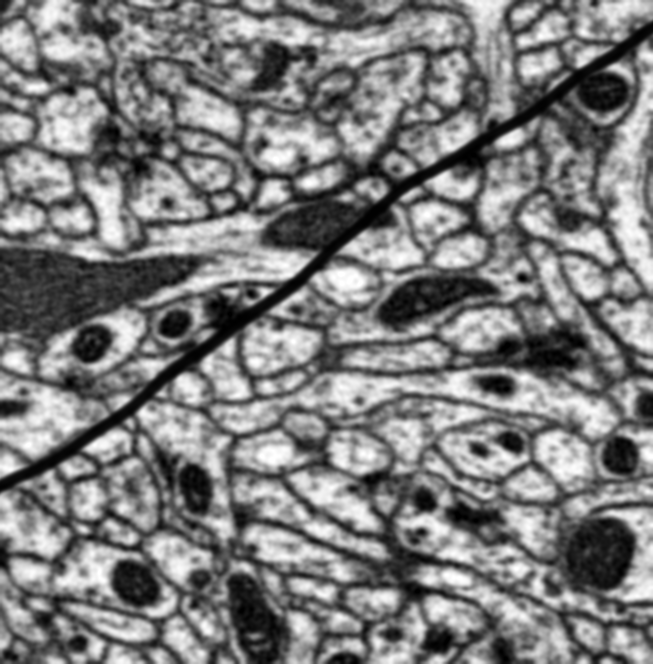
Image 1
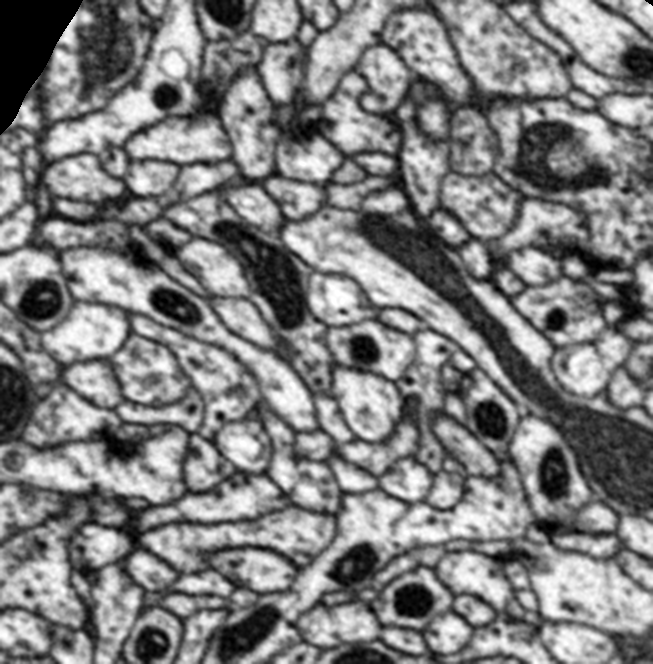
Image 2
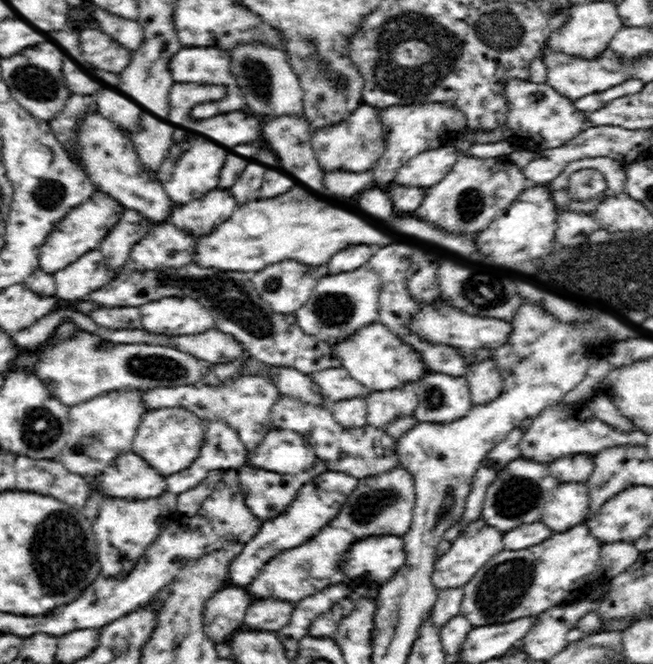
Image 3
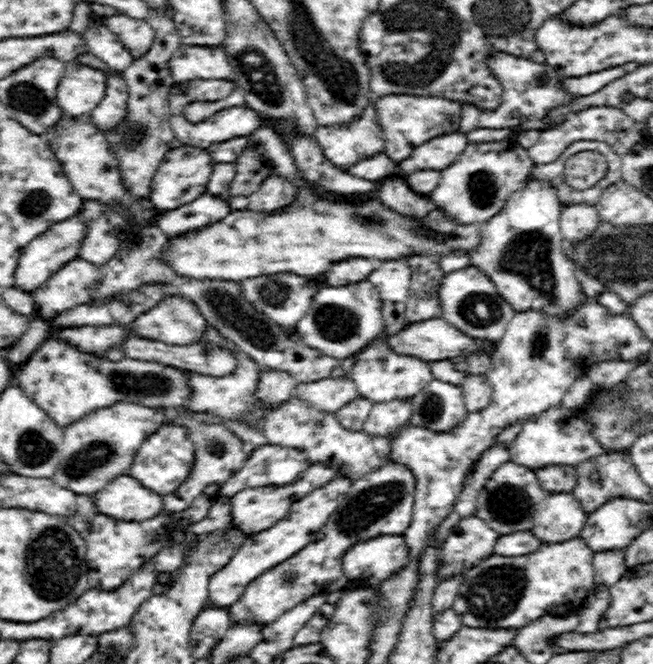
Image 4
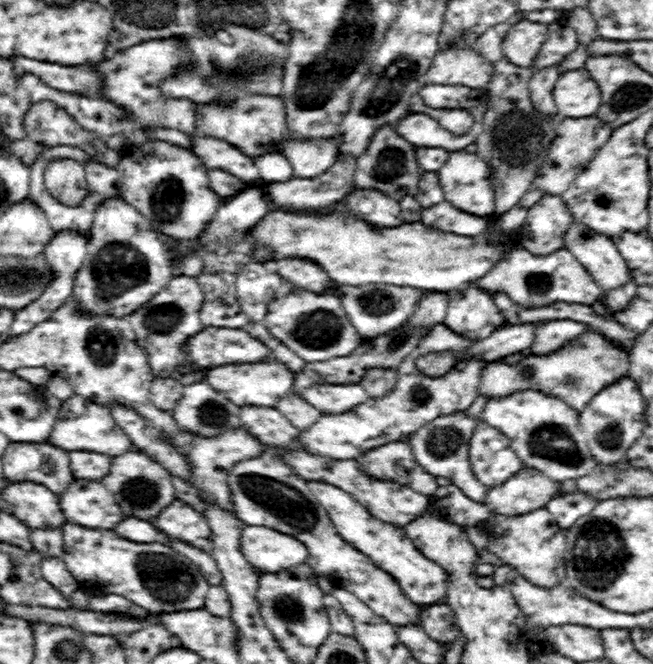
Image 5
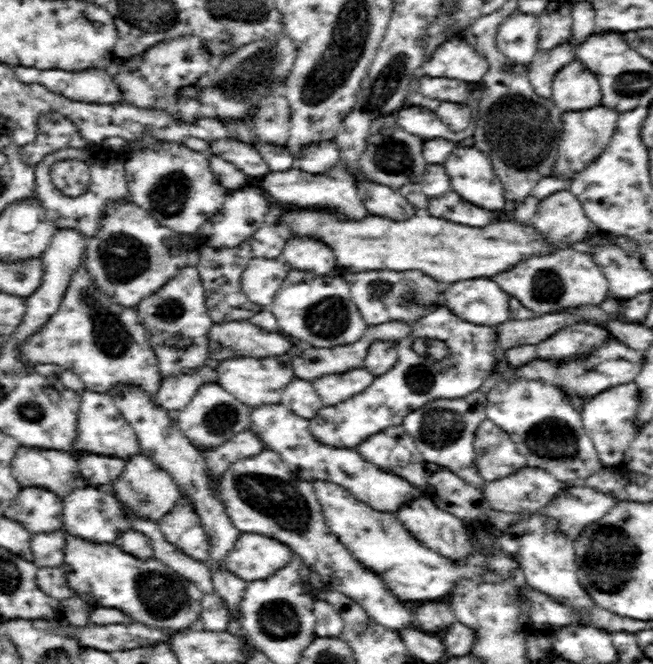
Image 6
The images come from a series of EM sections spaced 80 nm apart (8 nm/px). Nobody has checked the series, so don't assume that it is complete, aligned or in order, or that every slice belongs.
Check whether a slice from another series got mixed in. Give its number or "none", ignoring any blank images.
none

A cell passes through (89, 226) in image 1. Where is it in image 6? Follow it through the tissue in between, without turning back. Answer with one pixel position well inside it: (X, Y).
(66, 253)

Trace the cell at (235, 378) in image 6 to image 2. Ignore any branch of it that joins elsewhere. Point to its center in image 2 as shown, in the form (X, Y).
(372, 407)

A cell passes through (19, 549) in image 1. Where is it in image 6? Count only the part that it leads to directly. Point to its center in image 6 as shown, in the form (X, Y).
(40, 510)

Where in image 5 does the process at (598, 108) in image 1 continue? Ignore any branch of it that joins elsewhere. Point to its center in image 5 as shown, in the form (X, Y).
(629, 93)

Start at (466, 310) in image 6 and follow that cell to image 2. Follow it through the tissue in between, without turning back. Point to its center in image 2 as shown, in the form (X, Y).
(220, 274)

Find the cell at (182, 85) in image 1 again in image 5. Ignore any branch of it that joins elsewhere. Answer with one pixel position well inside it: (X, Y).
(255, 123)

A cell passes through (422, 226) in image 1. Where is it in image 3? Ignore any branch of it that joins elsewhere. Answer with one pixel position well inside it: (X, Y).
(201, 216)

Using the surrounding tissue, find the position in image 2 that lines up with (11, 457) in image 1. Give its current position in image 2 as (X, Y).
(566, 631)

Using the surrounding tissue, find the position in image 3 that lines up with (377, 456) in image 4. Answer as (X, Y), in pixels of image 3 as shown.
(378, 451)

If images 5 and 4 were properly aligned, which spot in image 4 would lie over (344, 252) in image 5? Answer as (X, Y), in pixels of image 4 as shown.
(304, 243)

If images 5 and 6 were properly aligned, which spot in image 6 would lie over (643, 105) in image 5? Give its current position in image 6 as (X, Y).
(641, 97)

